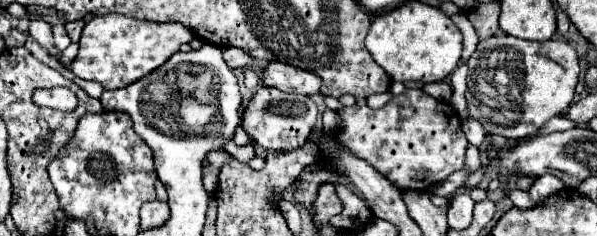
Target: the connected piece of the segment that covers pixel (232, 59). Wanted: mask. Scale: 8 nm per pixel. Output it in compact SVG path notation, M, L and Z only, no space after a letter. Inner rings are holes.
M223 48L223 60L227 62L229 68L243 68L249 64L251 58L239 48Z

